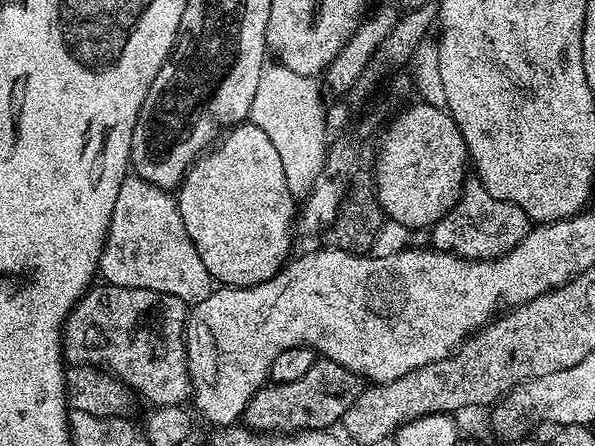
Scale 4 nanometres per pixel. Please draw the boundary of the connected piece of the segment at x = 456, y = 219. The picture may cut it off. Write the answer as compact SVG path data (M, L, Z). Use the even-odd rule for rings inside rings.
M469 176L461 187L461 198L431 227L431 246L446 254L455 254L458 258L492 260L519 245L529 235L530 229L531 219L525 215L523 208L495 200L495 196L483 188L477 177Z

